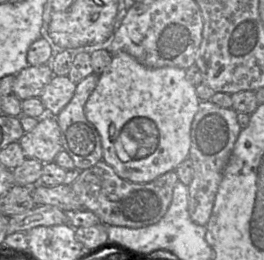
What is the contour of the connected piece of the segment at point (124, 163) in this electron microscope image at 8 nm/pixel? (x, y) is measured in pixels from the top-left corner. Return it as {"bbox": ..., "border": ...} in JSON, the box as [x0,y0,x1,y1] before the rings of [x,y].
{"bbox":[84,52,200,183],"border":[[[126,52],[111,54],[110,63],[99,75],[98,83],[84,106],[84,113],[100,134],[102,160],[125,180],[133,183],[150,182],[168,171],[175,171],[189,156],[191,125],[200,102],[196,86],[188,80],[183,68],[148,68]]]}

